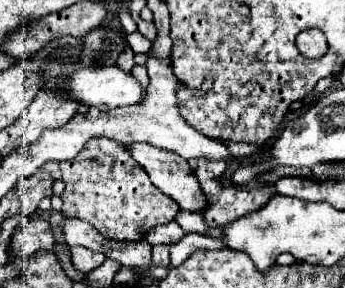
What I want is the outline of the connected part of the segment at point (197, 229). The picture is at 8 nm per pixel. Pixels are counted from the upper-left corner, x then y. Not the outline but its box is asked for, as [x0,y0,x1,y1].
[176,211,224,239]

